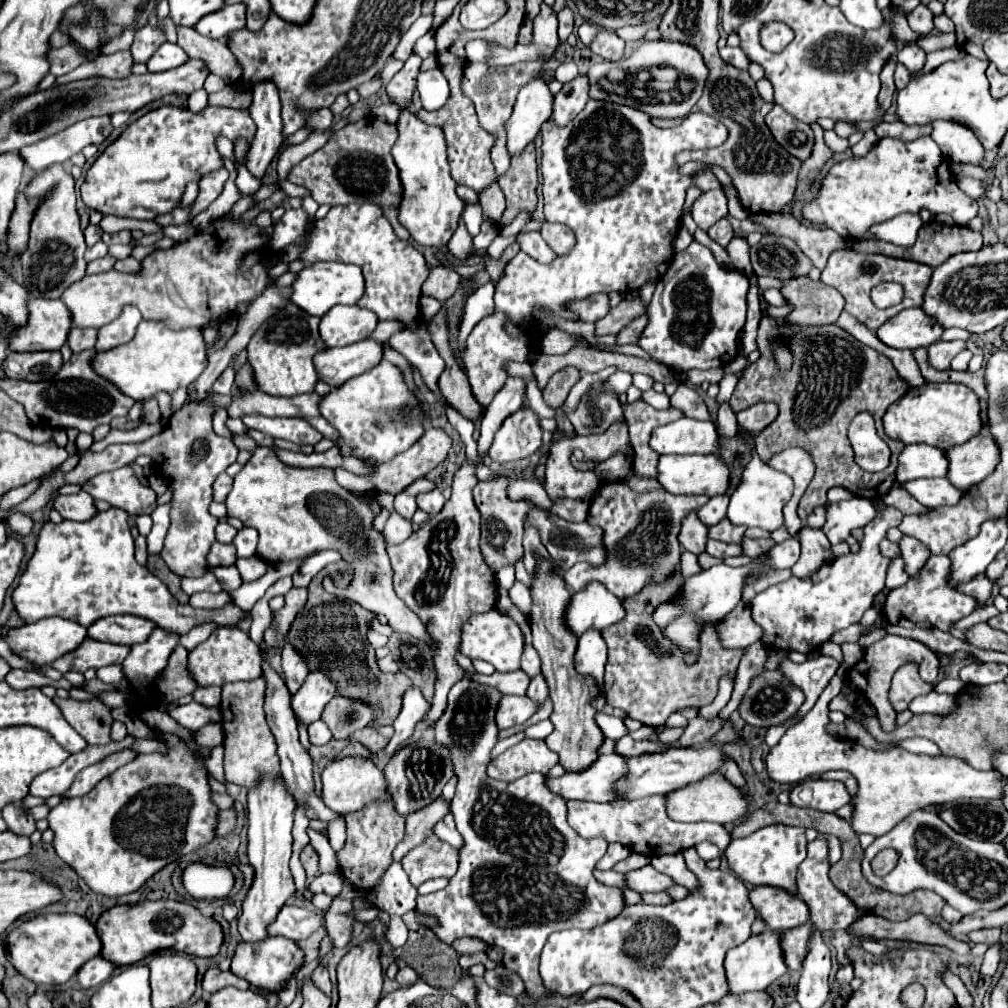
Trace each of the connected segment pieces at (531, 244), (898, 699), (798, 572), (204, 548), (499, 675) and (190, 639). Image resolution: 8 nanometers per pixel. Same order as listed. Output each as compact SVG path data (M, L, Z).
M521 232L521 234L517 234L517 242L519 242L523 252L527 252L531 258L535 258L543 264L557 258L551 252L551 248L547 248L547 242L541 238L539 232Z
M905 664L903 668L899 668L899 672L895 672L893 684L889 690L889 702L895 712L903 712L915 696L921 696L923 692L933 690L933 686L923 682L917 672L917 664Z
M805 526L803 532L799 532L799 542L801 542L801 558L797 564L791 568L791 572L797 578L809 578L813 576L821 566L833 560L831 552L831 542L821 530Z
M211 394L209 398L205 398L199 404L185 404L169 422L169 426L157 434L151 436L145 442L137 442L137 444L111 444L107 446L103 452L83 452L79 464L71 470L71 472L55 472L53 476L47 476L43 480L43 484L39 486L39 490L35 494L31 494L25 502L21 502L19 506L15 506L13 510L9 510L7 514L13 512L23 512L23 514L33 514L37 510L41 510L53 496L55 490L59 490L63 484L85 484L89 478L107 472L107 470L115 470L121 468L129 462L133 462L137 456L147 454L153 458L155 466L159 468L159 472L173 482L173 510L171 510L171 526L165 538L165 546L161 550L161 558L165 560L165 564L177 572L179 576L201 576L207 568L205 556L209 552L209 546L215 542L215 526L217 526L217 518L209 514L209 504L211 504L211 486L215 482L215 478L237 460L237 446L223 438L217 436L213 432L213 414L215 408L227 408L231 404L231 396L223 396L223 394Z
M519 670L519 672L493 672L491 676L485 676L479 672L473 672L473 674L465 672L465 676L473 682L493 686L503 694L517 694L517 696L523 696L527 692L529 682L531 682L531 678L523 670Z
M208 623L200 626L195 626L187 636L183 636L179 642L183 646L187 646L187 650L193 650L198 644L205 641L210 634L218 627L216 623Z

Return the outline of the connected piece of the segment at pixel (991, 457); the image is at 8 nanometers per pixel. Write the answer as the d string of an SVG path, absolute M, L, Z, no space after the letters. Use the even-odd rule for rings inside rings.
M985 432L971 438L959 448L949 448L947 458L951 460L951 472L947 478L957 484L957 488L971 488L985 480L999 464L999 446Z

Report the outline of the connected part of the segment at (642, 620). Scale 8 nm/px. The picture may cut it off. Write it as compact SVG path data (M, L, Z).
M679 568L669 574L665 580L661 582L649 582L639 594L635 596L629 596L623 600L623 608L625 608L625 618L609 628L603 630L603 638L607 642L607 648L609 648L609 660L605 664L605 690L607 690L607 702L613 706L613 708L621 708L627 716L639 720L641 724L645 726L665 726L667 718L673 714L673 712L679 712L681 708L687 708L687 706L695 706L695 708L701 708L701 706L707 706L715 700L717 696L717 684L721 680L721 676L729 674L735 678L737 674L737 666L739 666L739 660L743 656L743 650L727 650L721 646L719 642L719 636L717 636L717 624L707 624L701 628L699 632L699 654L697 654L697 660L693 664L685 664L683 660L683 648L679 648L677 644L673 644L669 638L663 636L663 630L653 622L651 618L651 612L655 612L655 608L663 602L671 602L683 588L683 576L679 572Z

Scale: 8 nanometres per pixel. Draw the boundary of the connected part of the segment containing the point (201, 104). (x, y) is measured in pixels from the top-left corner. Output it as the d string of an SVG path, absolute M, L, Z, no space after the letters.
M202 88L198 91L195 91L188 97L188 109L193 111L202 111L204 107L207 105L208 92L205 88Z

